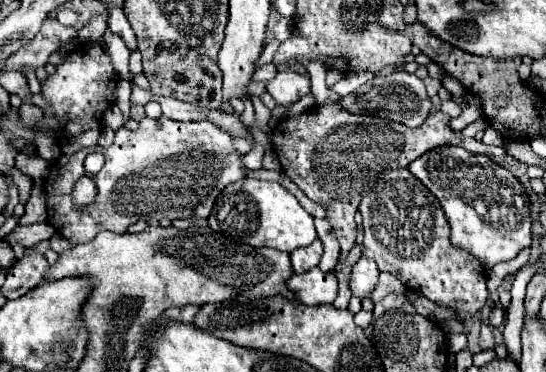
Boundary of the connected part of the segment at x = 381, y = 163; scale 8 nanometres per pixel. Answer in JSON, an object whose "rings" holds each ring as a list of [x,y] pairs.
{"rings":[[[316,105],[312,109],[308,109],[306,113],[298,115],[296,119],[284,119],[276,125],[274,129],[274,137],[272,141],[276,141],[274,151],[280,159],[282,171],[316,203],[320,203],[322,207],[326,207],[328,211],[328,221],[340,241],[342,247],[342,259],[344,255],[354,247],[354,239],[356,239],[356,223],[354,223],[354,215],[358,211],[360,199],[364,197],[374,186],[376,181],[392,171],[392,169],[400,169],[400,167],[408,167],[414,159],[418,159],[422,153],[440,147],[440,145],[460,145],[470,153],[484,153],[484,155],[504,155],[502,149],[498,147],[490,147],[484,145],[478,139],[470,139],[470,137],[462,137],[460,131],[450,129],[450,117],[442,111],[434,111],[430,113],[430,117],[420,125],[420,127],[406,127],[406,125],[398,125],[394,121],[386,121],[382,117],[374,117],[374,115],[352,115],[344,109],[340,109],[338,105]]]}

